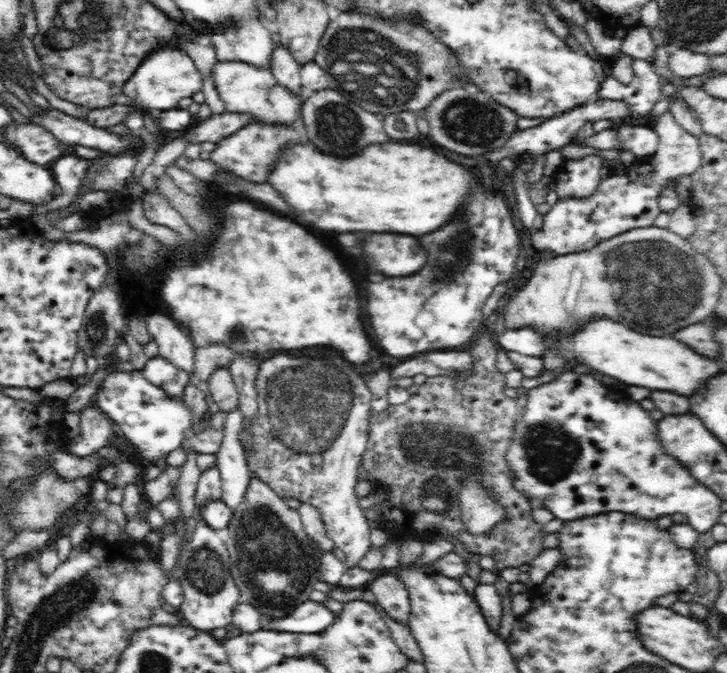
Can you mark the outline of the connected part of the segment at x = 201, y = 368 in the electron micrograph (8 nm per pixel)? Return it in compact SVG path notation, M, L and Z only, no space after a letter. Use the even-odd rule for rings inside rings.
M208 343L198 347L194 354L194 368L189 372L189 382L205 395L206 402L212 402L208 381L212 371L228 367L235 356L234 351L224 343Z

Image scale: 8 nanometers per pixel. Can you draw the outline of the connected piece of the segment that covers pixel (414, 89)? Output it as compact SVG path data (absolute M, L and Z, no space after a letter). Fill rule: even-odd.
M354 9L342 11L338 18L327 24L314 61L328 73L330 89L336 89L336 92L356 102L364 110L385 116L396 110L419 111L426 108L438 93L452 87L452 82L462 84L466 82L466 85L471 82L470 73L466 65L459 60L458 54L426 26L426 21L422 20L418 13L409 13L408 17L400 17L398 13L360 13ZM374 78L378 78L380 84L372 84ZM382 90L388 90L388 94L384 96Z

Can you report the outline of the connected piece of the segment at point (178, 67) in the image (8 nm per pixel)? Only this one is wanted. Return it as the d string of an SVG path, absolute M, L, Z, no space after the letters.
M161 42L142 57L136 72L133 72L124 83L123 93L132 98L134 106L140 106L144 110L150 110L150 108L170 110L170 108L176 108L180 98L192 97L193 94L201 91L202 86L202 73L196 68L192 57L174 44Z

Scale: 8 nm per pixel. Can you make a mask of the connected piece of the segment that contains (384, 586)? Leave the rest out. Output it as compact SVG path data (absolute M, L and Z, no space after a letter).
M392 572L378 574L376 578L370 580L370 591L376 599L376 603L384 608L388 617L407 624L409 615L409 596L405 586L399 578Z

